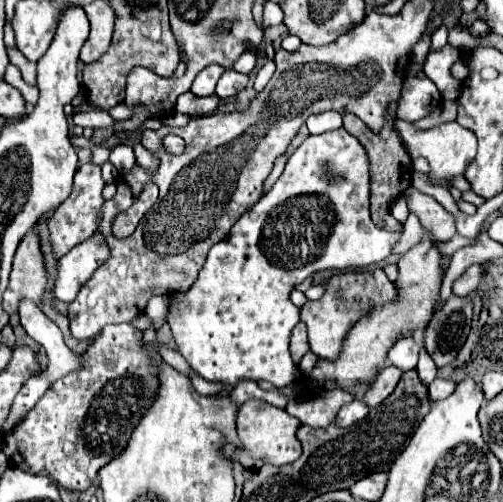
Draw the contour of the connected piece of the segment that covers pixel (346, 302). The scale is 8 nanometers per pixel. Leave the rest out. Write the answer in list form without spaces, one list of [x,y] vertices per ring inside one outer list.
[[[381,268],[369,272],[343,272],[337,276],[331,276],[325,284],[325,294],[315,300],[315,302],[305,302],[301,308],[301,320],[309,328],[309,344],[311,352],[317,354],[319,358],[335,360],[341,350],[341,342],[347,334],[347,330],[363,316],[369,312],[371,306],[375,304],[385,304],[395,298],[395,286],[393,282],[385,276]]]

